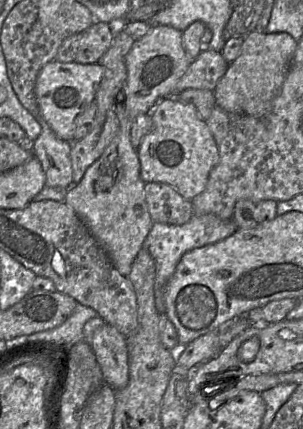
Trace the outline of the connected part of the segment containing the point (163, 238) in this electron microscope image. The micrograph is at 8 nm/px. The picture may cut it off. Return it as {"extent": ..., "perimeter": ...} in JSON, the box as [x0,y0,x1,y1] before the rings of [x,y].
{"extent":[143,214,238,314],"perimeter":[[[194,214],[182,225],[171,225],[153,222],[149,235],[143,243],[156,265],[155,305],[164,314],[163,288],[171,278],[181,257],[188,251],[215,243],[232,235],[238,228],[234,219],[221,219],[214,214]]]}

